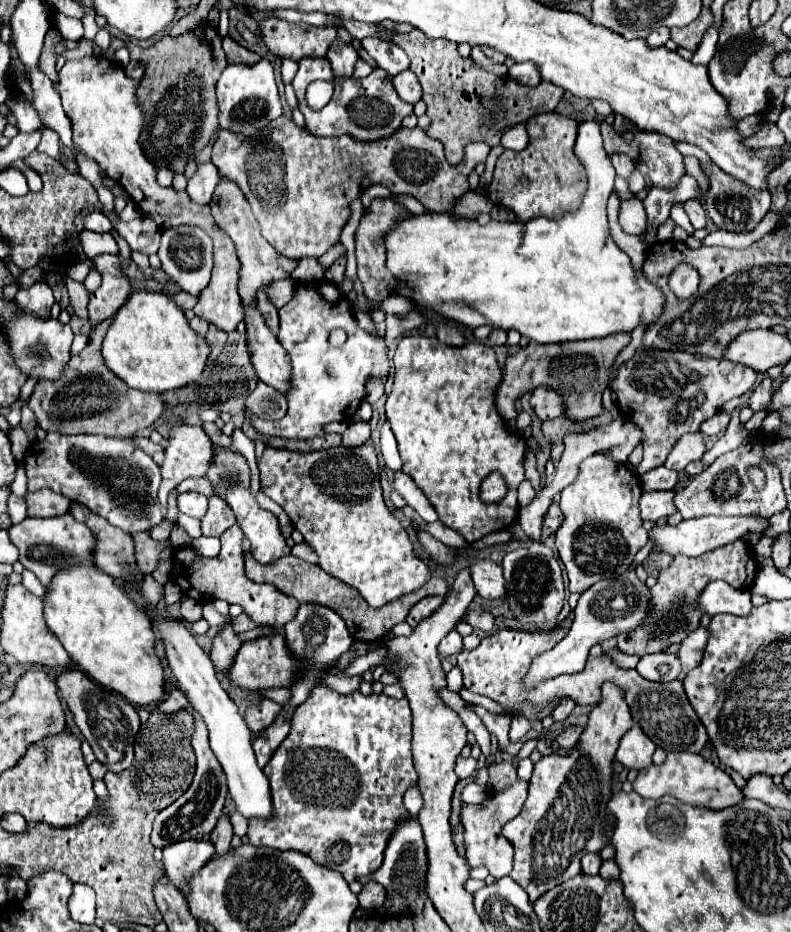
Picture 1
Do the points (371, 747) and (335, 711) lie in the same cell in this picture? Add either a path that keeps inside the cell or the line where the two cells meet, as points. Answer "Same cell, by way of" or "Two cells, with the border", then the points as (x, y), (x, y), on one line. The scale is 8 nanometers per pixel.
Same cell, by way of (362, 723), (347, 721)

